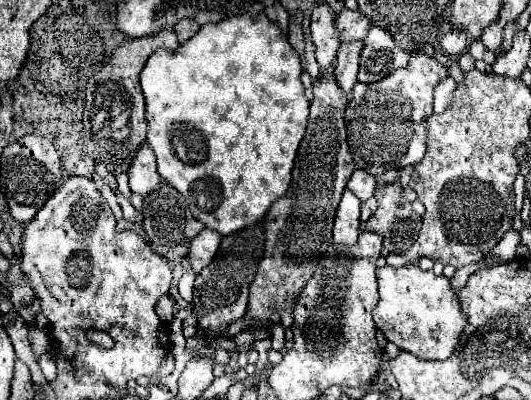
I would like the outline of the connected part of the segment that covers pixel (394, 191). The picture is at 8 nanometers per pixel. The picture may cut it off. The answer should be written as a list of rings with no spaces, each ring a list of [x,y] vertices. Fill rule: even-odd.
[[[400,181],[378,185],[374,197],[378,199],[378,209],[366,221],[366,229],[384,237],[384,249],[388,253],[404,253],[416,241],[422,217],[404,199]]]

